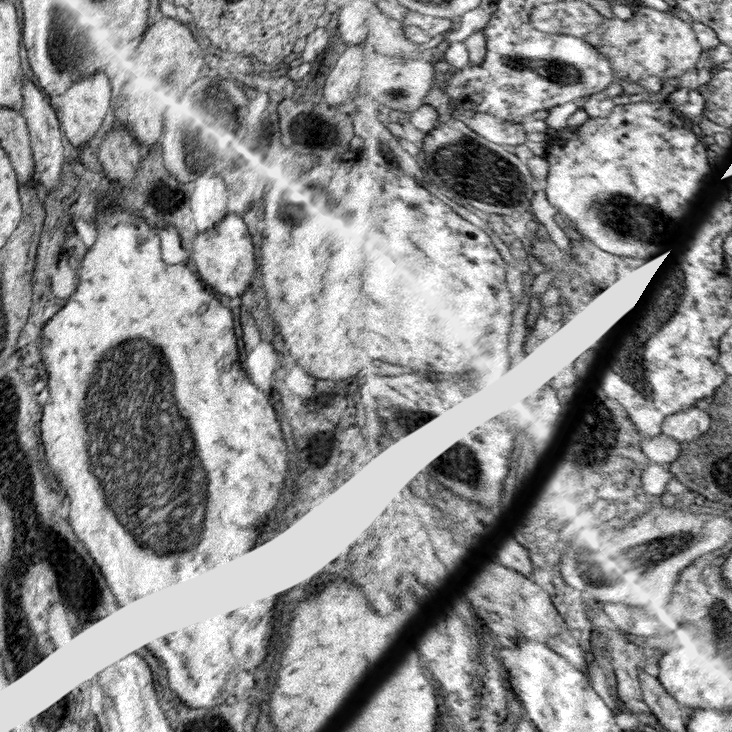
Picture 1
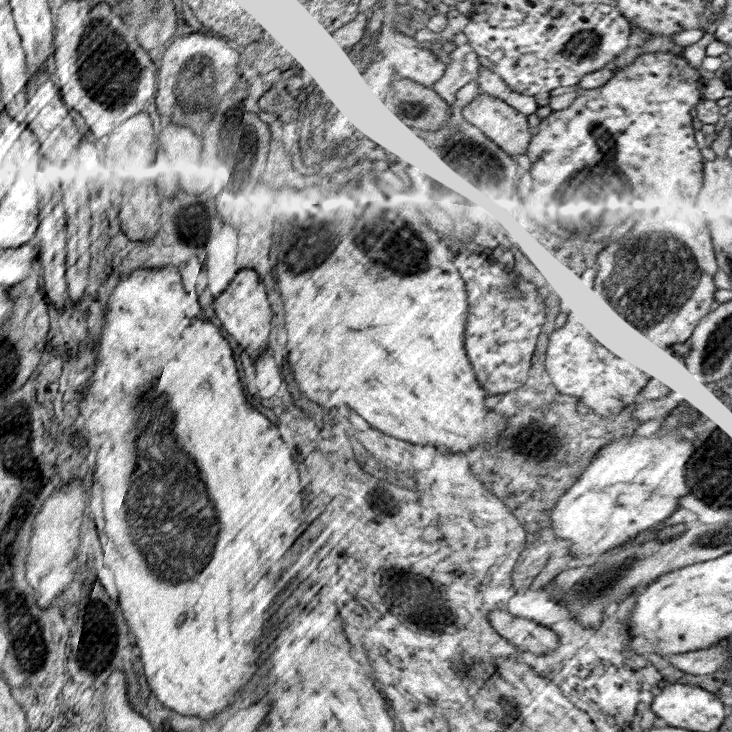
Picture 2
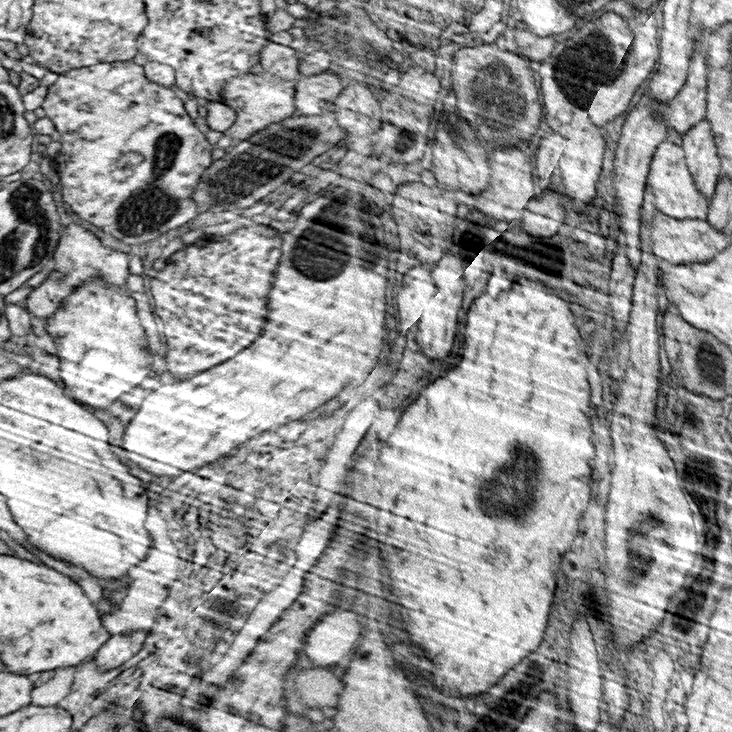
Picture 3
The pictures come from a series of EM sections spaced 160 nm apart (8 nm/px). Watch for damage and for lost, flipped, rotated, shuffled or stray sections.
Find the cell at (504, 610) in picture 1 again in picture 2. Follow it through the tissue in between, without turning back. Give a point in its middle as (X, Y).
(544, 708)

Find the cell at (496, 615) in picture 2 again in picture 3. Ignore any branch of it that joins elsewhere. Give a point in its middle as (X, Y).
(120, 649)

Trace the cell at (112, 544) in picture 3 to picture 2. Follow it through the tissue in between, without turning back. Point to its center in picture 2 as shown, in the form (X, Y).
(635, 483)

